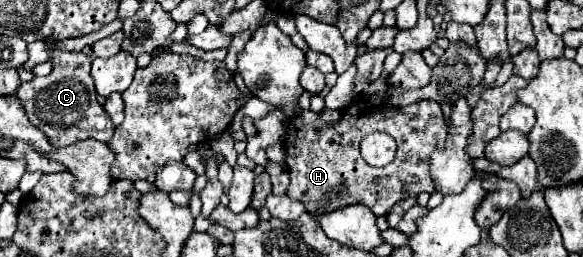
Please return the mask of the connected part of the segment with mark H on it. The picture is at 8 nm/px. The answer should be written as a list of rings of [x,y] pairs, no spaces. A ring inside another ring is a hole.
[[[356,97],[340,121],[332,125],[326,125],[318,113],[306,109],[290,121],[282,141],[290,175],[286,195],[302,201],[312,215],[330,213],[356,203],[370,207],[376,217],[386,215],[400,199],[434,191],[432,179],[428,179],[428,151],[436,147],[436,139],[444,139],[444,115],[436,101],[418,101],[398,109],[372,107],[372,101],[366,97]],[[374,131],[388,133],[398,145],[396,159],[386,167],[370,167],[360,157],[360,139]]]

